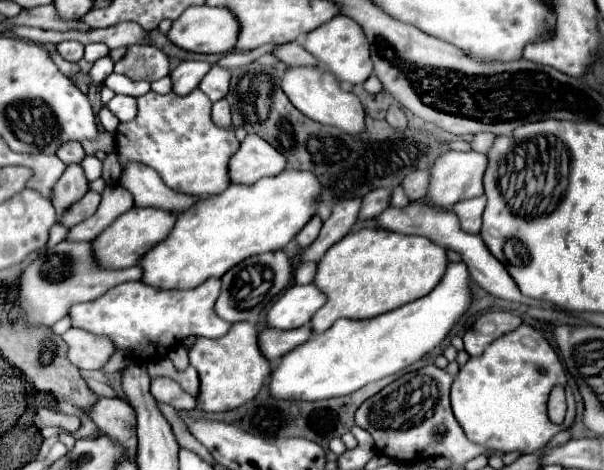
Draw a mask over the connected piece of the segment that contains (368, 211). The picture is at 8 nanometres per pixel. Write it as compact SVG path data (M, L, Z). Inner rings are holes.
M374 189L372 193L364 195L364 201L362 201L362 209L360 209L360 221L366 221L366 219L372 219L376 217L378 213L382 213L388 205L390 205L390 197L392 197L392 191L390 189Z

